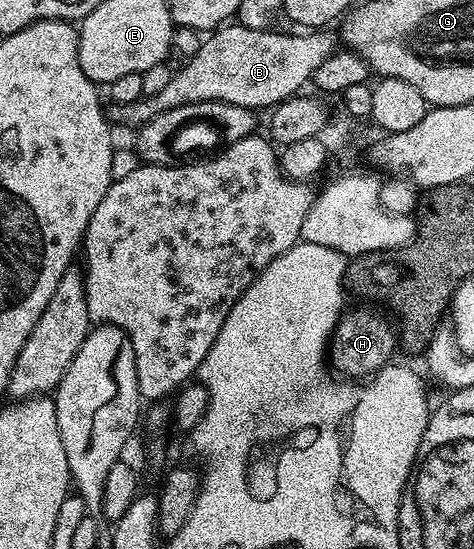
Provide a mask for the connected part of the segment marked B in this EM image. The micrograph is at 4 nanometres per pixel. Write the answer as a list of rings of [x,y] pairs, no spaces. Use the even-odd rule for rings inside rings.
[[[236,21],[228,25],[222,25],[208,36],[209,39],[189,59],[186,67],[177,67],[171,77],[171,82],[157,95],[143,97],[137,103],[126,107],[117,107],[115,113],[121,119],[129,123],[140,125],[146,123],[151,117],[163,113],[167,109],[175,109],[179,105],[191,105],[199,101],[227,101],[231,105],[243,105],[254,109],[272,109],[284,99],[294,98],[297,91],[304,83],[308,84],[313,75],[331,57],[335,50],[335,35],[329,29],[313,29],[308,33],[297,33],[301,35],[284,35],[278,29],[251,29]]]

